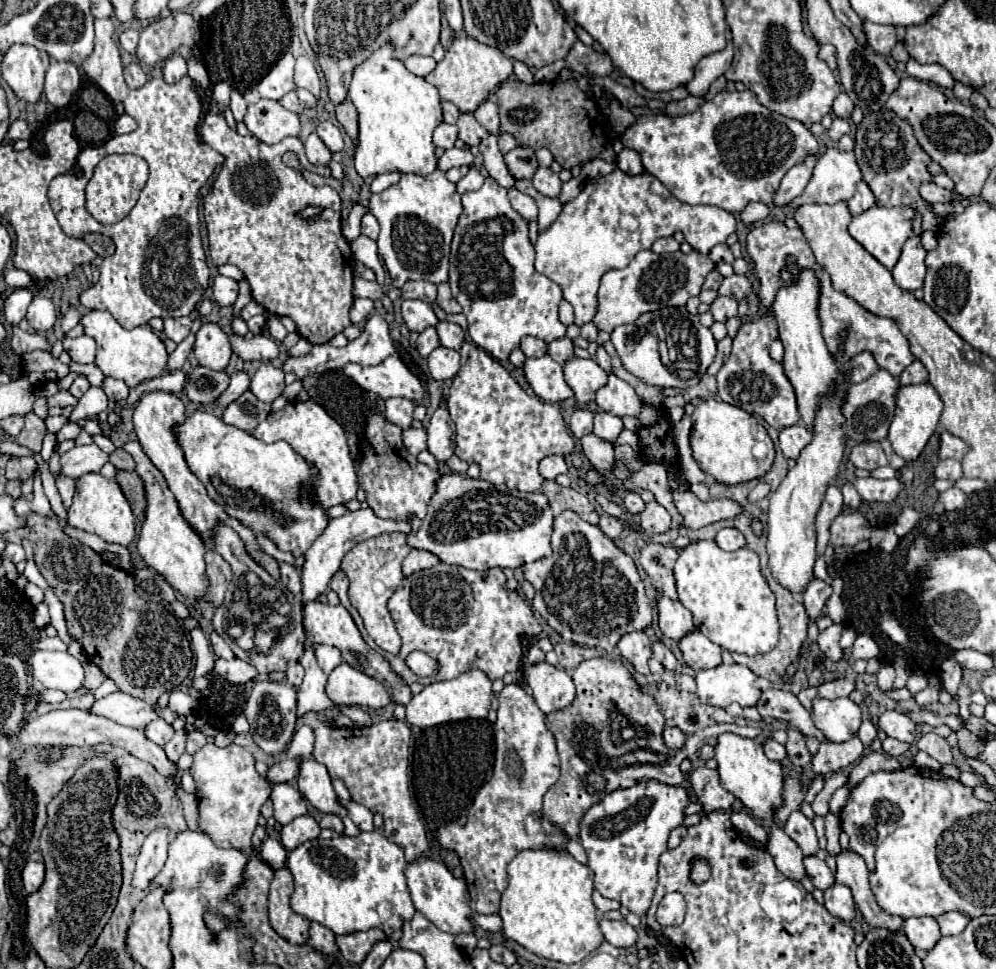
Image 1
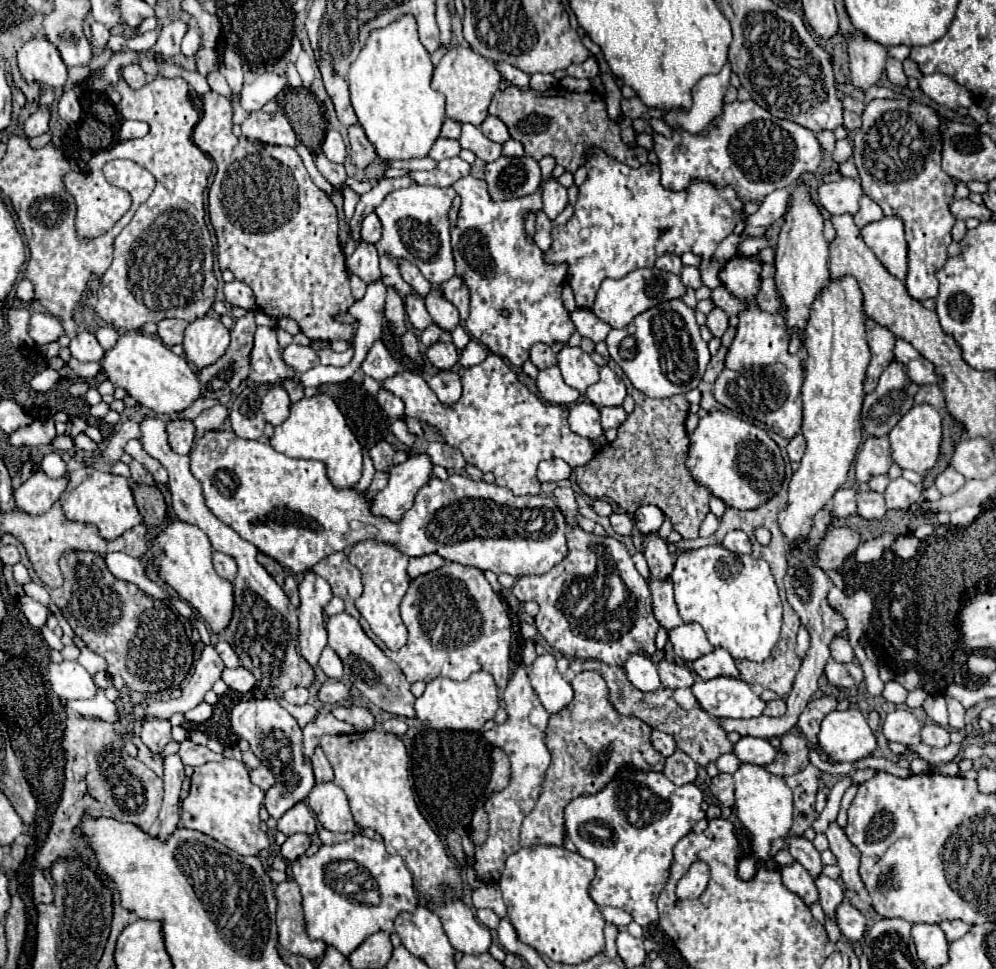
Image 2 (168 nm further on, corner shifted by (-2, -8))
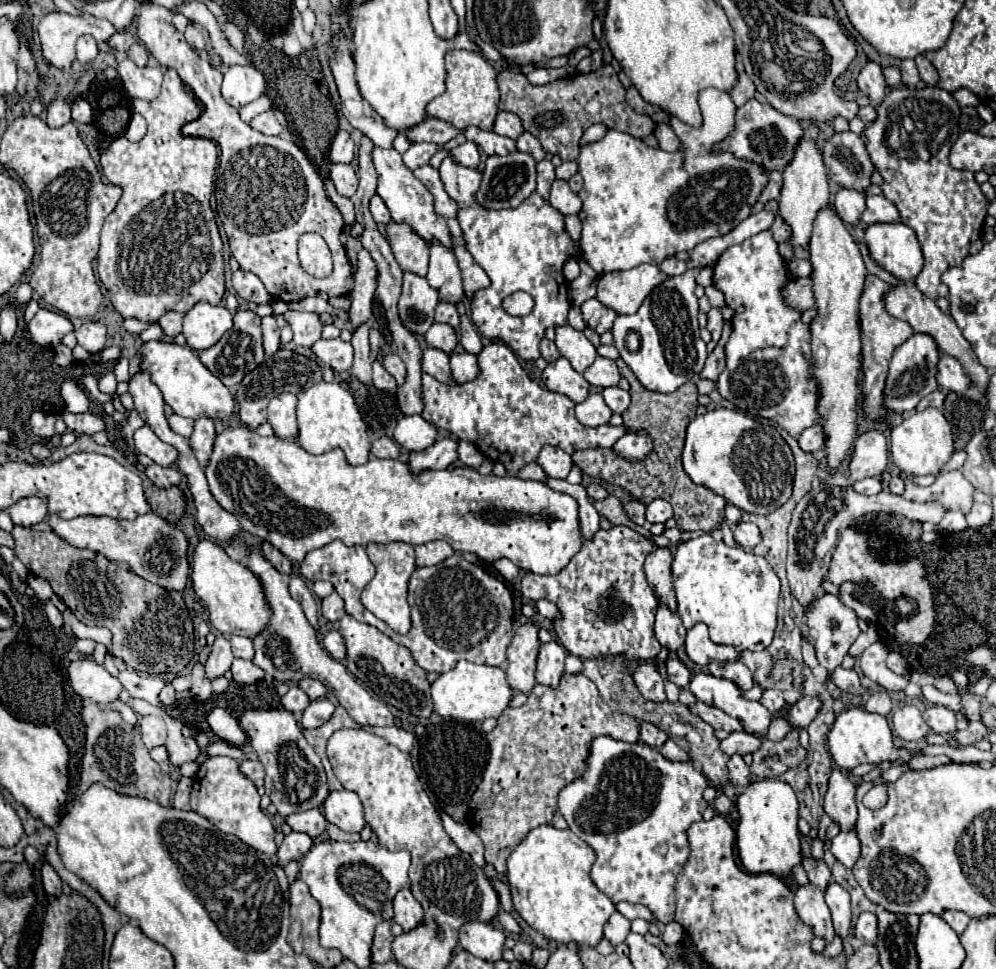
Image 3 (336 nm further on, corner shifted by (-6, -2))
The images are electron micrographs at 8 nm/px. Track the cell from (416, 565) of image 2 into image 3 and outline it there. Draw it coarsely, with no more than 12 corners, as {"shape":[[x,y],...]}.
{"shape":[[446,541],[416,545],[418,567],[438,565],[454,549]]}

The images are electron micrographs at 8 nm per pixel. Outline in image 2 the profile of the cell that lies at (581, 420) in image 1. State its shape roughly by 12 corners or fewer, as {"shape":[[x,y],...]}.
{"shape":[[592,403],[572,405],[568,423],[580,437],[602,435]]}

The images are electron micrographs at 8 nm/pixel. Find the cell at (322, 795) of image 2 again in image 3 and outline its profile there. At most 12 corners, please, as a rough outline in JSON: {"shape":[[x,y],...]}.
{"shape":[[332,791],[324,817],[342,831],[366,827],[362,801],[352,791]]}

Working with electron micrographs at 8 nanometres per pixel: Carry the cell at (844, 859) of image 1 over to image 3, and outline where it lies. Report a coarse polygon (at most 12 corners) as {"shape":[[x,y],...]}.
{"shape":[[832,769],[824,811],[842,831],[856,825],[850,775]]}

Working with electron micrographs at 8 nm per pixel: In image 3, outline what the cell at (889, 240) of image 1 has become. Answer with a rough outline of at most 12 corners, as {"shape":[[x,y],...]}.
{"shape":[[874,223],[866,245],[898,281],[924,267],[916,233],[904,223]]}

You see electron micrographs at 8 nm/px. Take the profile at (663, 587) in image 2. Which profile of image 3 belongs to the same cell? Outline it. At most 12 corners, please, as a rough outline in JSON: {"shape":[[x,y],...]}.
{"shape":[[660,603],[656,639],[670,653],[684,645],[686,629],[676,613]]}

